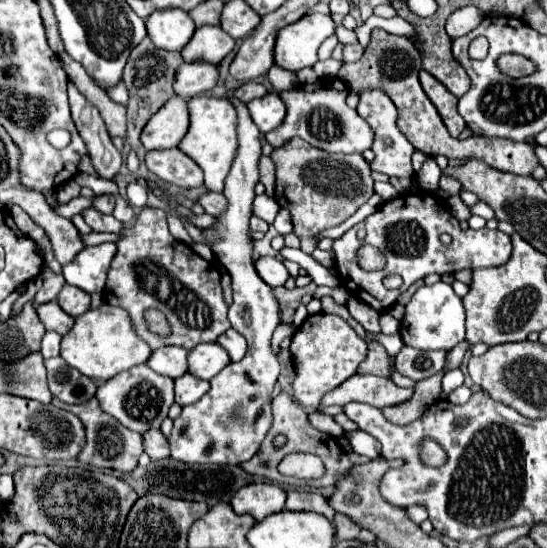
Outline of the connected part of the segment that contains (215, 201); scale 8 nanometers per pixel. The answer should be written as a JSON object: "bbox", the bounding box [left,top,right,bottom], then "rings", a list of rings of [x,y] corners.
{"bbox":[198,192,228,216],"rings":[[[206,192],[206,194],[200,196],[198,202],[200,202],[200,204],[204,206],[204,210],[206,210],[208,214],[212,214],[212,216],[224,214],[224,210],[228,208],[228,202],[226,202],[224,196],[218,194],[218,192]]]}

